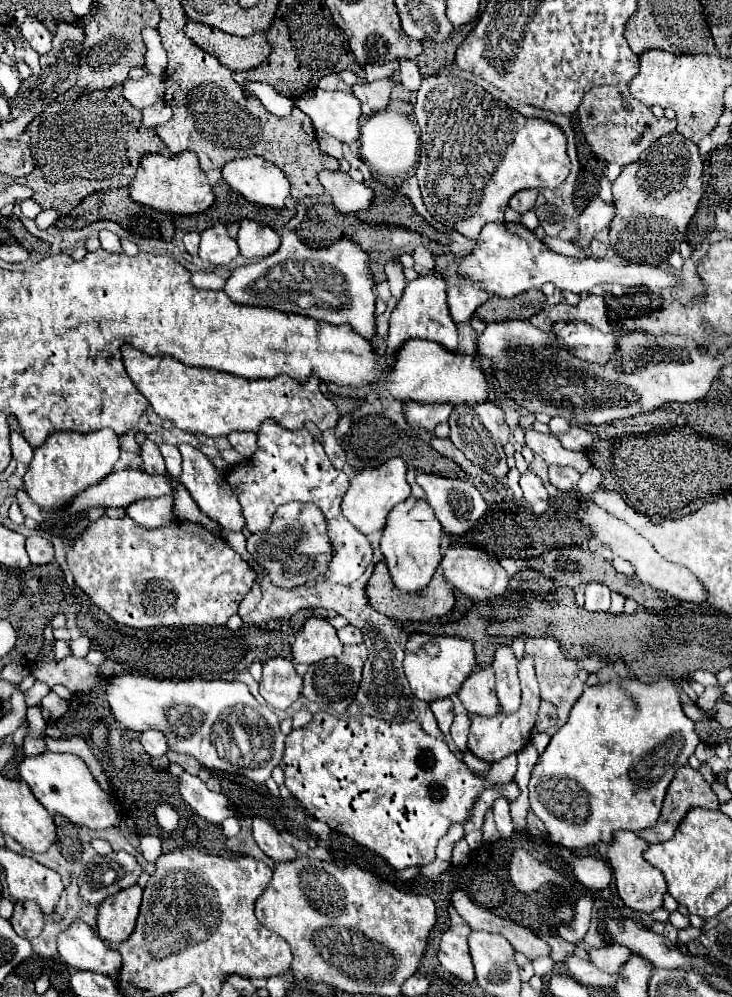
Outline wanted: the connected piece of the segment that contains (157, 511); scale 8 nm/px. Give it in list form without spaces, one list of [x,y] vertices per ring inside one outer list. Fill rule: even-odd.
[[[157,497],[157,499],[141,499],[127,507],[127,517],[139,523],[145,529],[165,527],[175,521],[173,515],[173,497]]]

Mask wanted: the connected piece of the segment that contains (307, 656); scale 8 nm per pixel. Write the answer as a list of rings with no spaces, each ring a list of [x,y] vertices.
[[[311,617],[299,629],[295,647],[295,663],[317,663],[327,657],[341,657],[343,645],[335,627],[324,618]]]

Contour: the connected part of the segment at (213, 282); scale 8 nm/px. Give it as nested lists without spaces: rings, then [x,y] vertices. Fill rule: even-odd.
[[[193,271],[191,273],[191,285],[197,289],[221,289],[223,287],[223,279],[217,277],[215,273],[209,271]]]

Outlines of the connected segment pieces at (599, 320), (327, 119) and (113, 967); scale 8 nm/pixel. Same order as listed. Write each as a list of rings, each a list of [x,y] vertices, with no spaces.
[[[587,295],[577,305],[557,303],[549,311],[543,311],[543,313],[531,317],[529,321],[535,327],[543,329],[543,331],[551,329],[551,325],[557,323],[557,321],[585,321],[591,327],[595,327],[595,329],[599,329],[603,333],[613,331],[613,325],[607,321],[605,301],[603,301],[603,297],[597,297],[597,295]]]
[[[313,89],[295,99],[295,103],[311,119],[317,131],[327,133],[341,143],[351,143],[359,137],[361,103],[353,93]]]
[[[75,921],[69,929],[59,933],[59,959],[75,969],[107,975],[113,981],[121,973],[121,953],[109,949],[103,939],[85,923]]]

